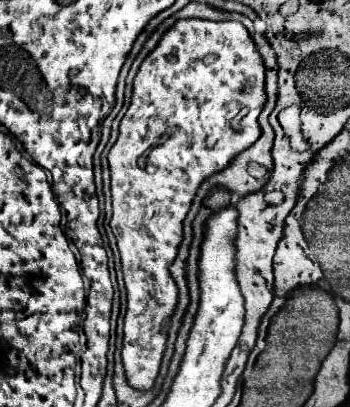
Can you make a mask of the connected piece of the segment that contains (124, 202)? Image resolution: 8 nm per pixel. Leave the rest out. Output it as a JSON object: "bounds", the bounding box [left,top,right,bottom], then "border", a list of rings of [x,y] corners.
{"bounds":[108,19,267,391],"border":[[[180,19],[168,33],[164,33],[158,47],[144,59],[134,79],[132,103],[120,121],[120,135],[108,153],[108,161],[112,171],[114,207],[110,227],[118,241],[122,273],[128,291],[122,363],[126,381],[136,391],[150,391],[160,371],[170,329],[170,317],[174,315],[178,305],[178,287],[174,277],[170,275],[170,265],[174,263],[184,237],[182,223],[190,211],[192,199],[196,197],[196,191],[202,185],[202,181],[226,169],[238,153],[250,147],[246,131],[236,131],[232,127],[232,119],[244,107],[252,111],[254,95],[254,109],[258,109],[256,113],[261,113],[267,99],[266,67],[248,29],[238,21],[216,23],[204,19]]]}

